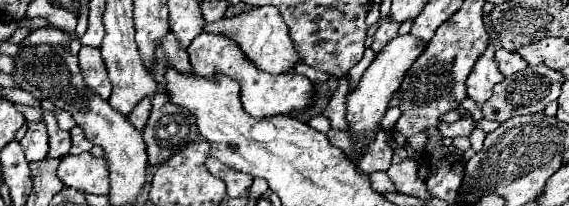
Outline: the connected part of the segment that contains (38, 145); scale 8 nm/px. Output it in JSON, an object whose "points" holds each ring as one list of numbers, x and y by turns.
{"points":[[29,123,29,129,27,129,25,137,21,139,21,147,23,147,23,151,25,151,27,161,47,159,49,141,47,141,45,123]]}

